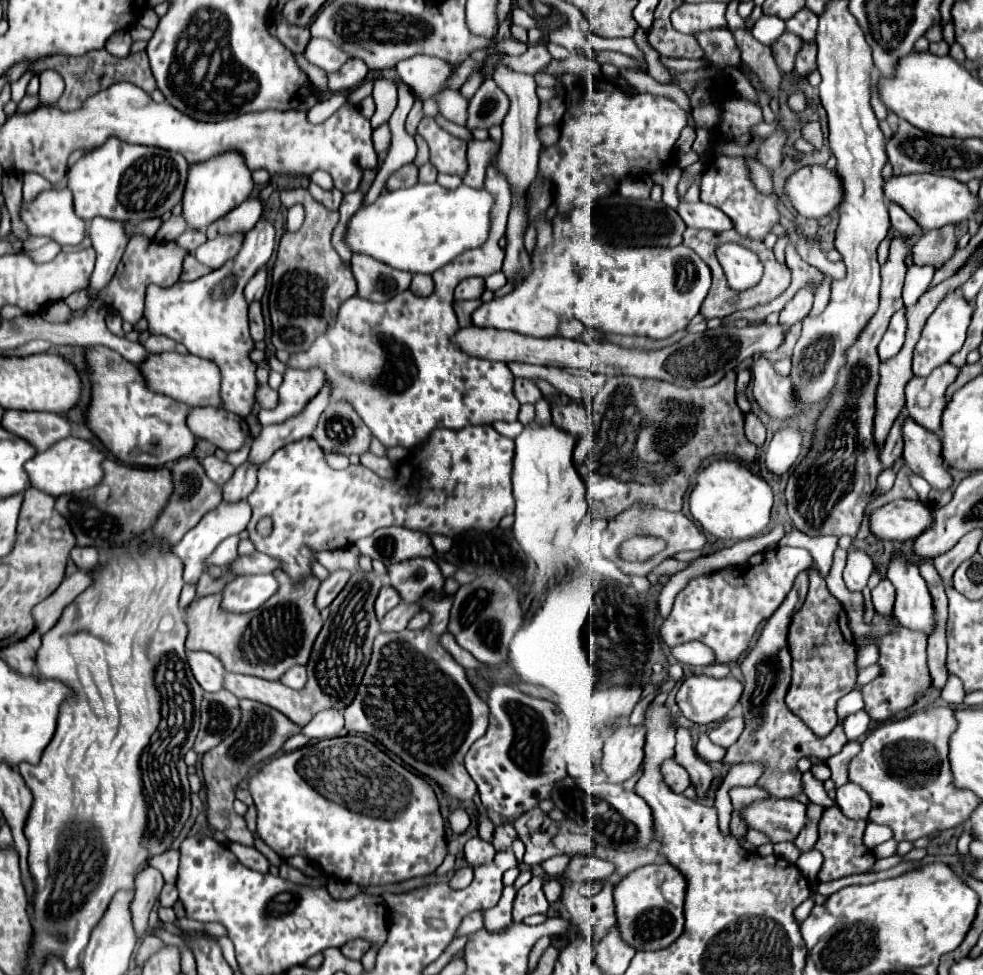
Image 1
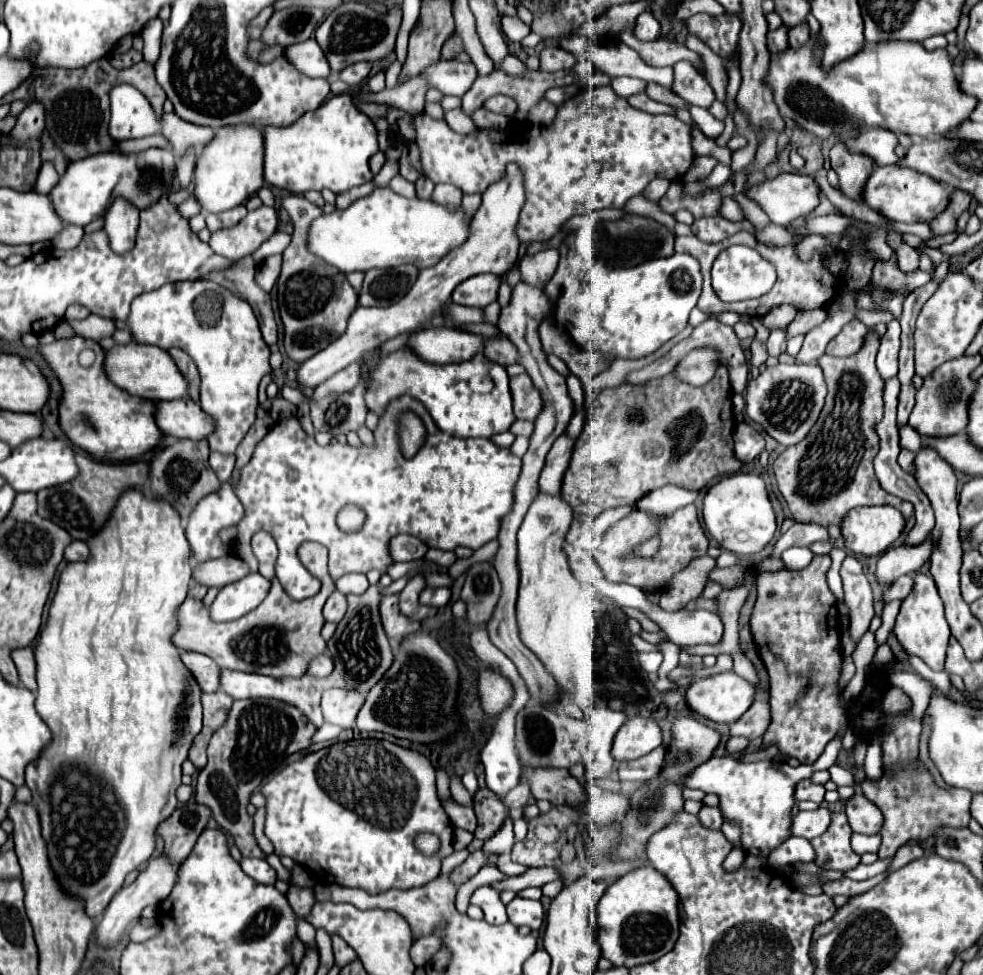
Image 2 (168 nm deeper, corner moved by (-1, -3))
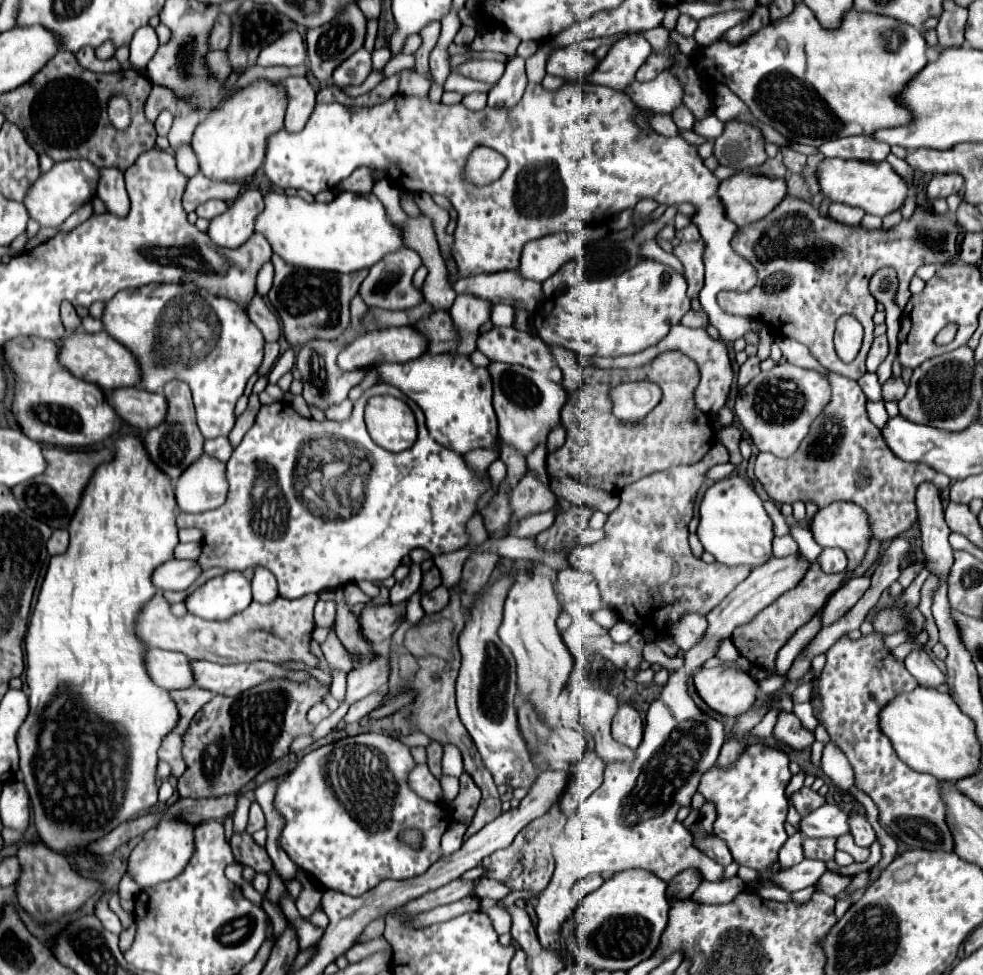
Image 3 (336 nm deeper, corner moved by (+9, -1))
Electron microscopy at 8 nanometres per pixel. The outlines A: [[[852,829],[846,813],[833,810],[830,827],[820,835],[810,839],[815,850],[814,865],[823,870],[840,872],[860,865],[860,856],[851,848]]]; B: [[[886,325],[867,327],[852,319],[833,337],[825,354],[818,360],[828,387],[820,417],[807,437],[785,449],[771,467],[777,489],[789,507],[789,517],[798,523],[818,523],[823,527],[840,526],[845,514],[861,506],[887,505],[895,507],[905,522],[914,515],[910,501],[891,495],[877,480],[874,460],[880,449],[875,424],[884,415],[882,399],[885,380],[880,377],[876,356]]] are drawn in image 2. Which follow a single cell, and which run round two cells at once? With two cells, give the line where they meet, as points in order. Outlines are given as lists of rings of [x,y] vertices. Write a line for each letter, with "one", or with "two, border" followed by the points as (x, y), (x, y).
A: one
B: two, border (879, 340), (872, 333), (855, 354), (846, 357), (825, 354)

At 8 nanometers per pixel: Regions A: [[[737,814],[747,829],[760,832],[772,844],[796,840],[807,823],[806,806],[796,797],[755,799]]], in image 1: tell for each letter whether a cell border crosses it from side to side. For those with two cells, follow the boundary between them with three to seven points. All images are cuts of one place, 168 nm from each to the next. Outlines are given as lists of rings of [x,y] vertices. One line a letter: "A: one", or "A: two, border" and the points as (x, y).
A: one

